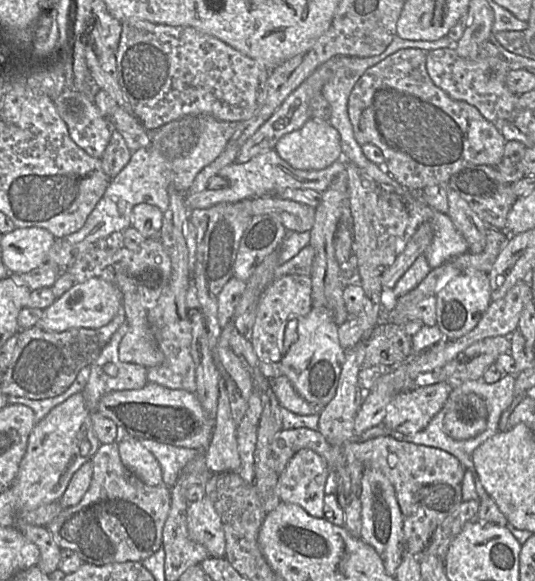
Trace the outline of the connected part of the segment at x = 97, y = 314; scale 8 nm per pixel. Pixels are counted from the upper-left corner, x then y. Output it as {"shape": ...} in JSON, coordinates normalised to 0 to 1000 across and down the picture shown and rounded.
{"shape":[[[168,478],[140,487],[99,523],[80,534],[77,549],[65,561],[84,570],[116,571],[136,565],[185,566],[200,559],[228,530],[230,504],[213,489],[187,478]]]}

